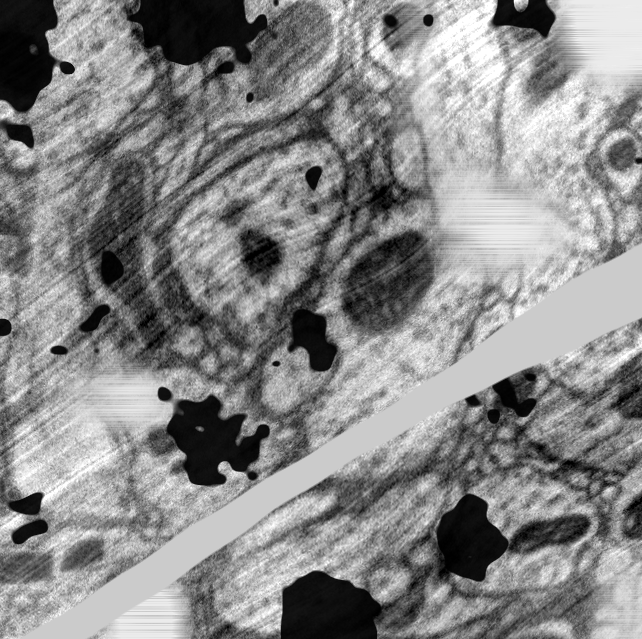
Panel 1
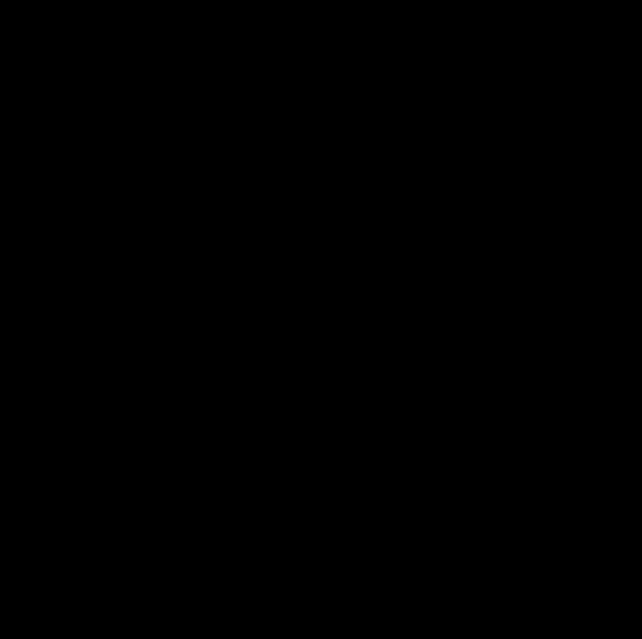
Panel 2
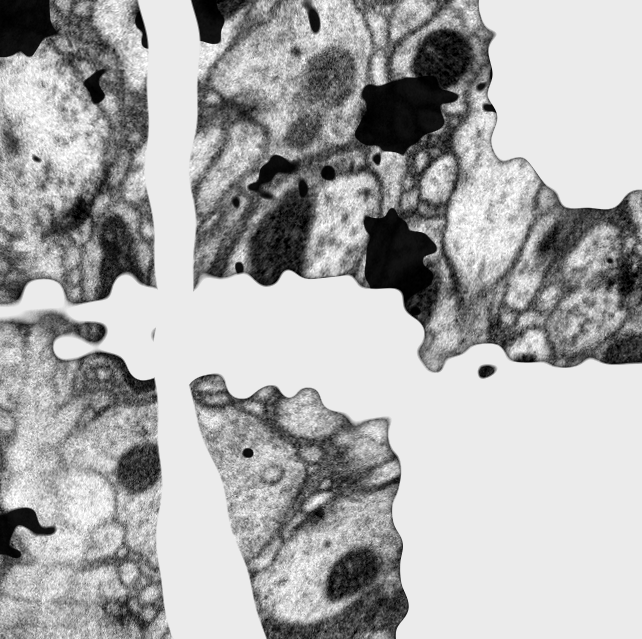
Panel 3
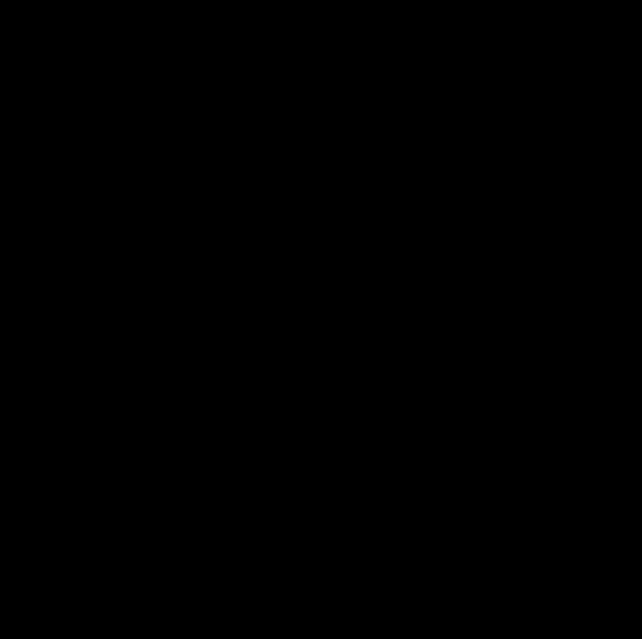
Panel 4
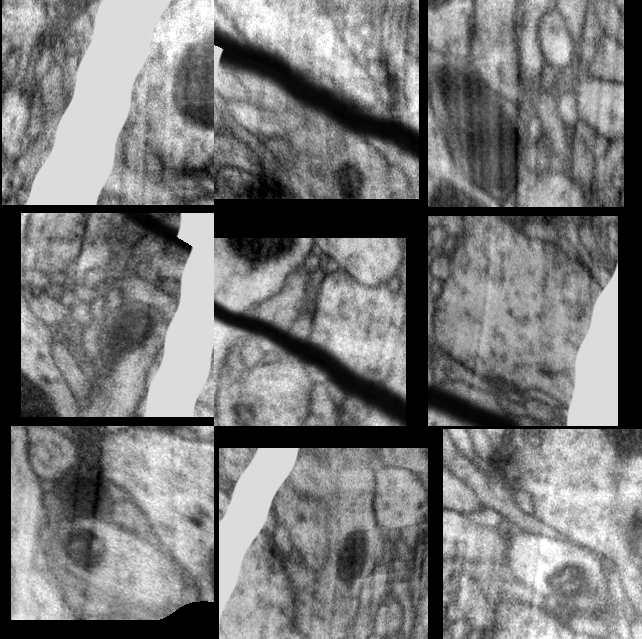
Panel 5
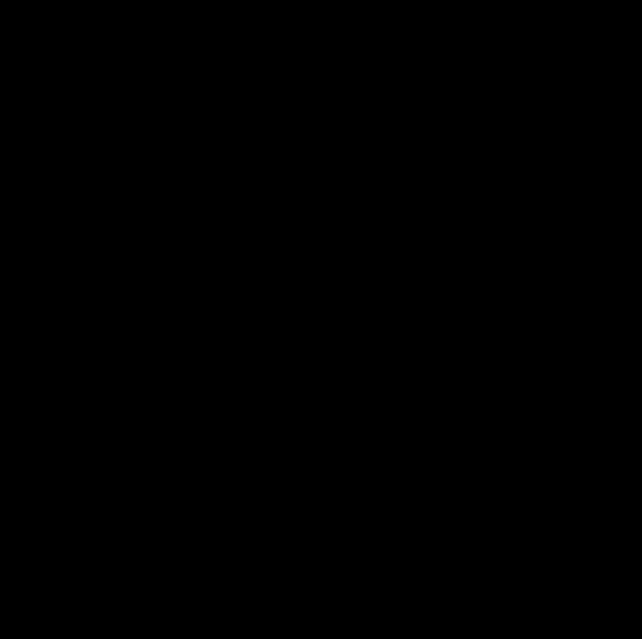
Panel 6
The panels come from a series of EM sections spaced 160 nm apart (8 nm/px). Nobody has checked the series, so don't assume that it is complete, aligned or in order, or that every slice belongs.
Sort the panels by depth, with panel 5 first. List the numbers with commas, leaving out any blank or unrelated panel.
5, 1, 3

